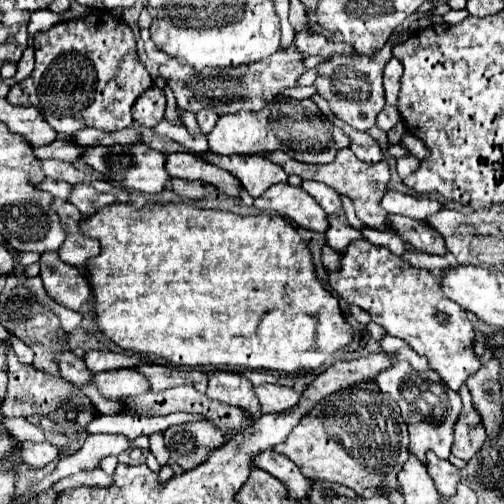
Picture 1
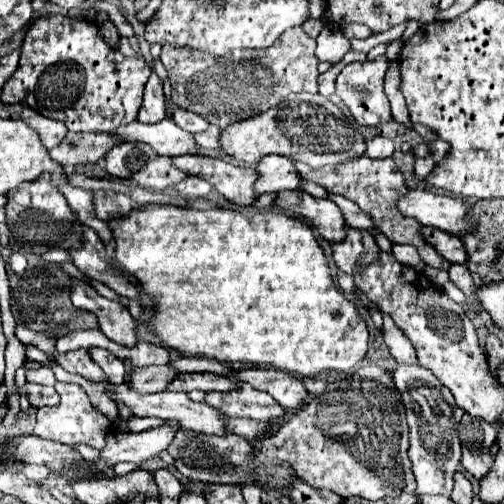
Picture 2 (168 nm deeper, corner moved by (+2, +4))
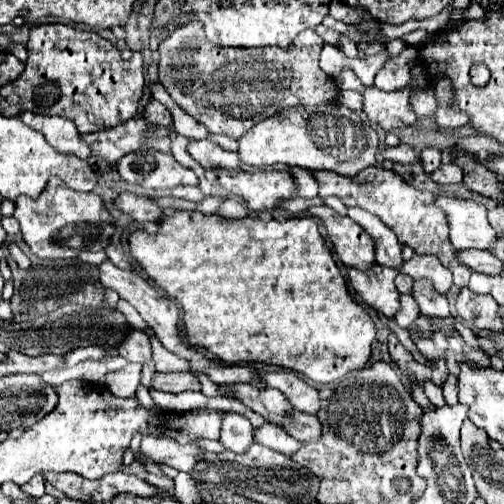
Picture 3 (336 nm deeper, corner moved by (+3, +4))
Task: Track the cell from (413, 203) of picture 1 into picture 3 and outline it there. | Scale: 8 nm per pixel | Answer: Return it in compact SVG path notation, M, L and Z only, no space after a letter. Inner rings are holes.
M437 196L435 204L447 214L451 242L457 250L489 250L501 238L487 222L487 210L483 204L469 198L457 200L449 196Z

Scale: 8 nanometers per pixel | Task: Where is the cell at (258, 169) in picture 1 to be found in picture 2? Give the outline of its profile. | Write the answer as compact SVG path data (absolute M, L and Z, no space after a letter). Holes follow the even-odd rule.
M264 156L256 164L256 172L258 178L254 182L254 192L258 196L300 186L300 176L294 170L292 160L286 156Z

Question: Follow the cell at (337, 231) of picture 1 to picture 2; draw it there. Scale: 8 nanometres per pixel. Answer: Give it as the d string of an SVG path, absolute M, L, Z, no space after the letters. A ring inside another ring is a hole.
M346 226L344 232L346 232L344 240L332 242L332 254L334 254L336 266L346 274L352 274L356 262L370 264L372 260L376 260L376 254L380 252L380 248L376 246L370 232L362 232L352 226Z

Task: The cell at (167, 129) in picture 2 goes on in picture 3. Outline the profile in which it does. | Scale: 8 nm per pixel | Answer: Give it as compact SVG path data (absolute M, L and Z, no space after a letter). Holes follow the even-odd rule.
M193 140L193 142L189 142L187 150L201 164L201 168L207 172L215 172L219 168L243 170L243 164L241 164L237 152L223 150L221 146L213 144L209 140Z

